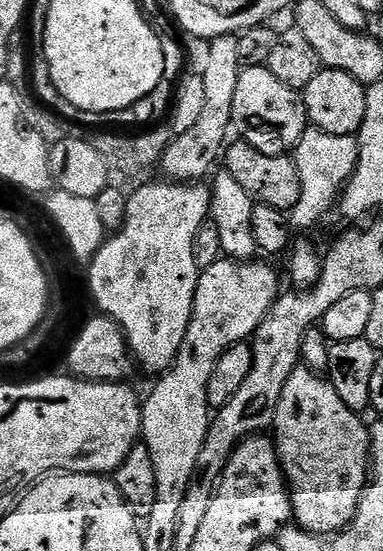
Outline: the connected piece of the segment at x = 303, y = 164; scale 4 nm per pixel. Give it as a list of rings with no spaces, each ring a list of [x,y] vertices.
[[[315,128],[305,130],[296,146],[294,157],[298,168],[298,180],[302,180],[302,196],[290,212],[290,225],[296,232],[312,232],[340,201],[345,186],[352,179],[360,155],[359,141],[353,136],[330,136]]]

